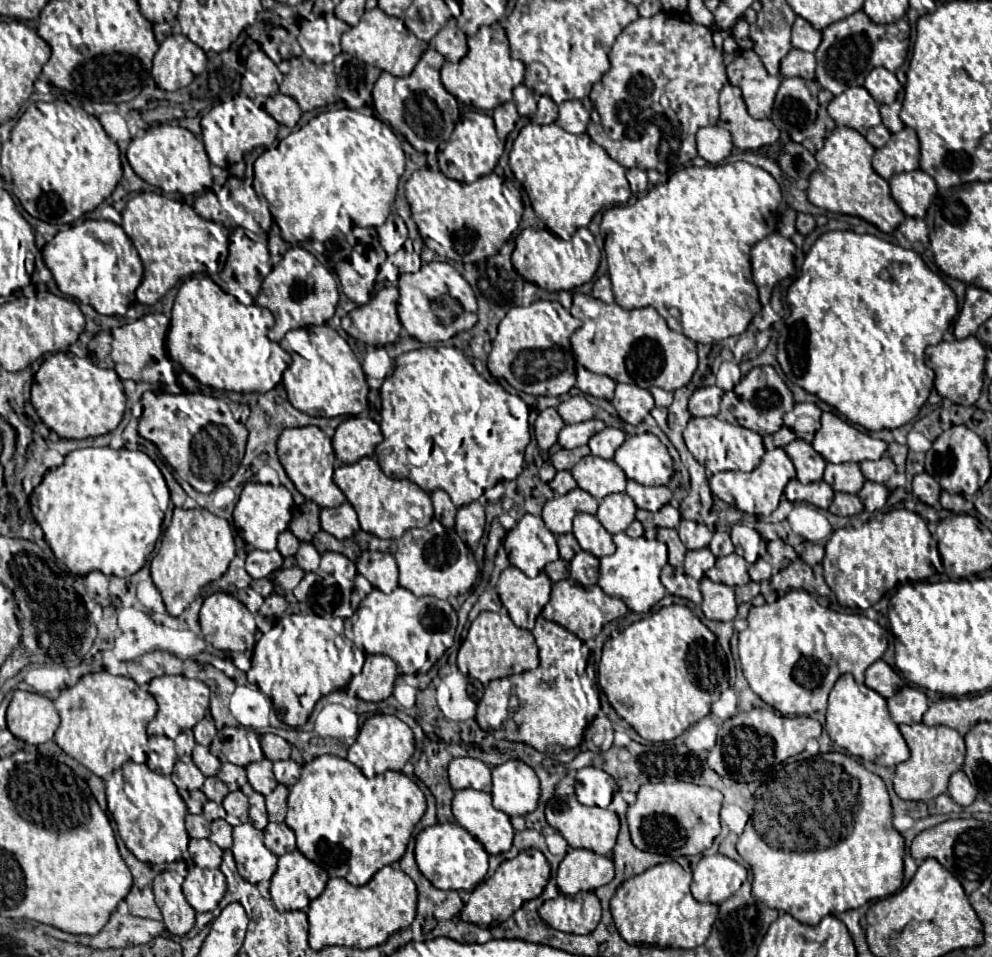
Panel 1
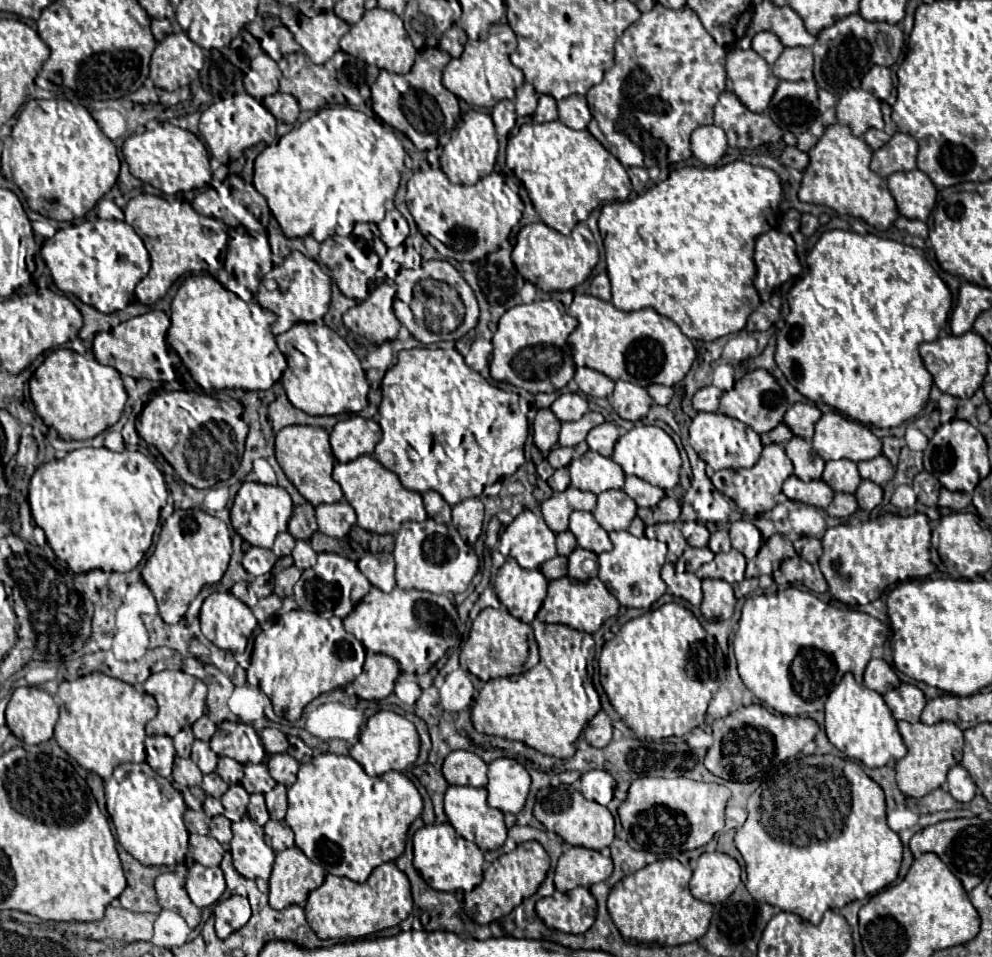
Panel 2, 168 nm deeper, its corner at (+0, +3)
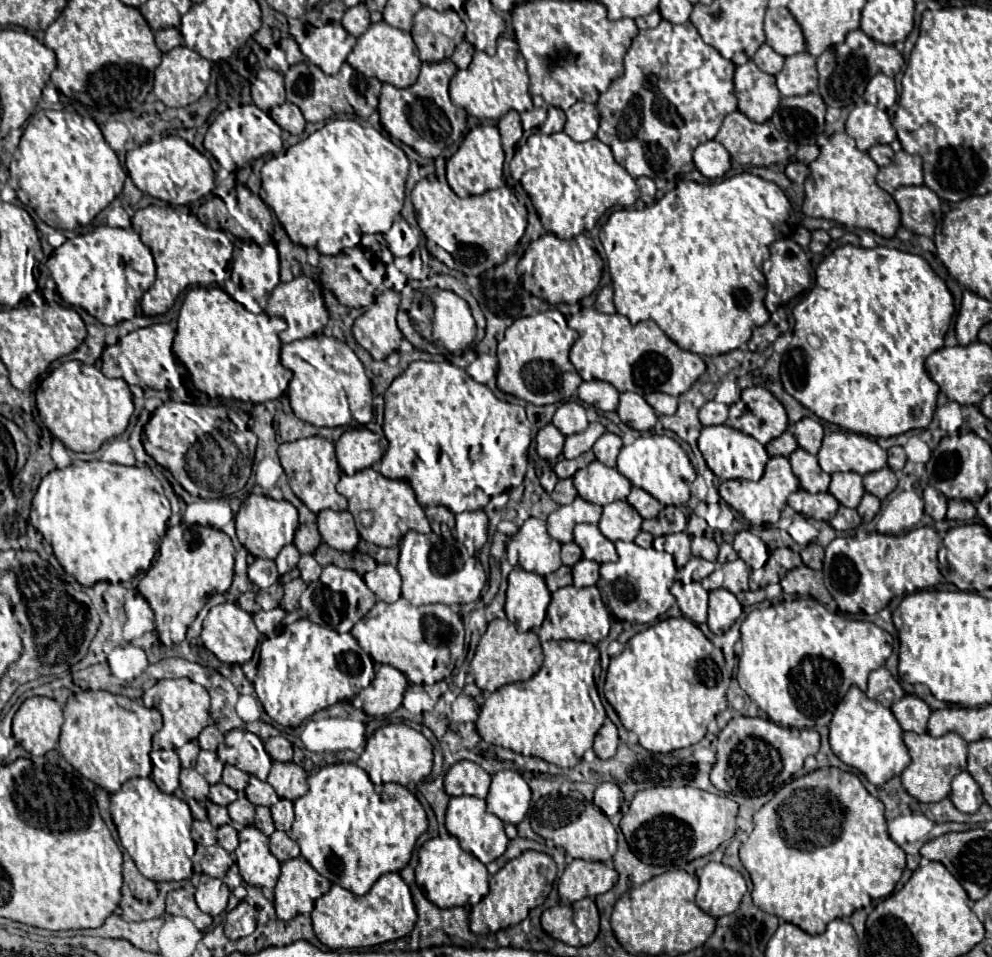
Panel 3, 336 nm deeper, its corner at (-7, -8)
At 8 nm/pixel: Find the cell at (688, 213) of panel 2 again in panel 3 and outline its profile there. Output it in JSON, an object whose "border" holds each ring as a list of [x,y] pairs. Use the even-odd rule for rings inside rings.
{"border":[[[750,172],[736,174],[732,178],[724,178],[718,182],[708,182],[708,184],[698,184],[692,180],[682,180],[676,184],[674,190],[666,192],[660,200],[656,200],[652,206],[646,206],[644,210],[616,210],[610,214],[606,224],[600,230],[600,242],[606,252],[610,276],[612,276],[612,286],[614,286],[614,306],[616,312],[626,316],[632,324],[642,322],[642,320],[654,320],[660,330],[682,350],[694,352],[698,356],[716,356],[716,354],[726,354],[736,350],[738,346],[746,344],[750,340],[752,328],[762,326],[770,320],[770,314],[764,306],[764,296],[766,296],[766,278],[762,274],[762,262],[770,258],[770,246],[772,242],[786,232],[784,222],[788,220],[790,212],[790,202],[786,194],[774,184],[768,182],[760,176],[754,176]]]}

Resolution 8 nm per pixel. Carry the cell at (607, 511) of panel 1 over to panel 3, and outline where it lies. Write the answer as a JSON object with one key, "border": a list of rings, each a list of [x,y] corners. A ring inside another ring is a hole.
{"border":[[[618,500],[604,506],[598,528],[612,542],[616,540],[632,542],[640,532],[640,524],[642,524],[640,514],[628,502]]]}

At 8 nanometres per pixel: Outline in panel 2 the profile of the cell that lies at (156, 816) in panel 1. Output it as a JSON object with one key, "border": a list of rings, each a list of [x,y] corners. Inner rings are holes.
{"border":[[[123,763],[105,781],[107,812],[119,843],[143,865],[175,865],[185,860],[189,832],[184,823],[187,805],[171,779],[157,775],[147,763]]]}

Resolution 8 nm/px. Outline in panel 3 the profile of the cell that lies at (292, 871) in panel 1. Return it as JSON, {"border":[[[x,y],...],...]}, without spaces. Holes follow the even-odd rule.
{"border":[[[302,856],[286,860],[274,888],[274,906],[280,920],[290,920],[298,914],[308,916],[314,902],[330,890],[330,882],[320,876]]]}

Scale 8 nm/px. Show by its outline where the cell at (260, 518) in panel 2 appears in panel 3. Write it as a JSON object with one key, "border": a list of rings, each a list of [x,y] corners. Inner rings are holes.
{"border":[[[250,494],[240,504],[240,510],[236,514],[236,534],[238,534],[238,540],[256,558],[276,558],[278,552],[286,544],[292,544],[296,528],[298,528],[298,512],[286,500],[272,500],[268,496]]]}

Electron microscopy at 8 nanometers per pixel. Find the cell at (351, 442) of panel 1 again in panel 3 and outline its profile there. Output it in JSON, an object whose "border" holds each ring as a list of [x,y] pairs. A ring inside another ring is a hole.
{"border":[[[368,428],[346,430],[336,442],[336,460],[346,474],[356,474],[380,462],[388,450],[388,440],[370,432]]]}

